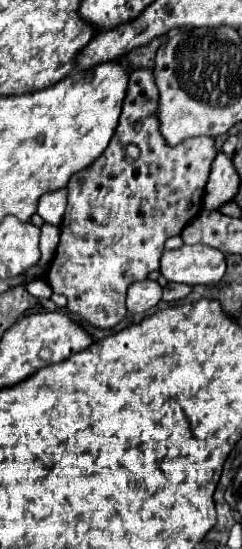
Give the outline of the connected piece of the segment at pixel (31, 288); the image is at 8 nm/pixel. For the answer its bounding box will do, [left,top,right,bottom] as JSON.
[27,279,51,299]

